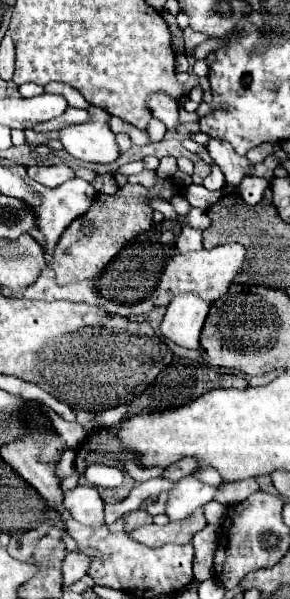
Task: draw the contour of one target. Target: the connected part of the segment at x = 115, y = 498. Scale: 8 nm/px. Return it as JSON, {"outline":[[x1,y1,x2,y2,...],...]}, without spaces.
{"outline":[[125,473,123,485,119,485,115,489,103,489,103,487,99,487,99,493,101,493,103,501,107,501,107,503,119,503,119,501,123,501,129,495,129,491,133,489,133,485,135,485,135,479,127,477,127,473]]}

